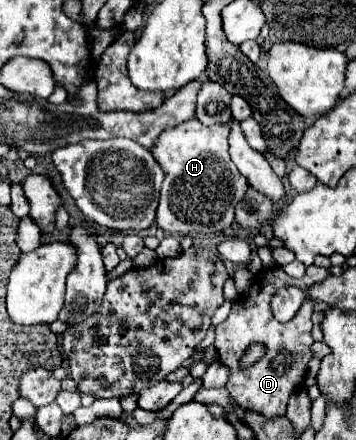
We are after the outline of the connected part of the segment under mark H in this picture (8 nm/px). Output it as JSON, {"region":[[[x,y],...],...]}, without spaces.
{"region":[[[195,118],[167,128],[151,148],[157,164],[165,172],[157,226],[171,234],[213,234],[223,232],[233,222],[235,204],[249,188],[227,152],[227,124],[203,126]]]}

